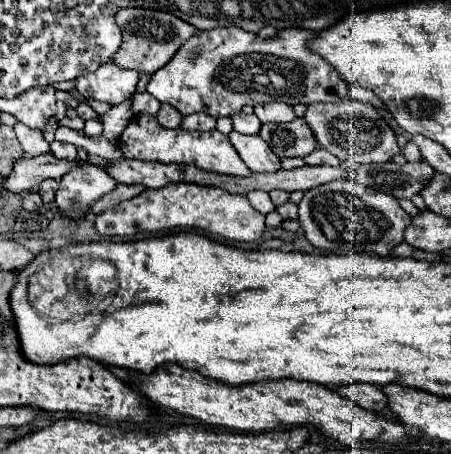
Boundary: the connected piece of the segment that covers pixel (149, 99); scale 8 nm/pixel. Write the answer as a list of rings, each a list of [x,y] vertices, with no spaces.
[[[139,93],[133,97],[133,113],[135,115],[141,115],[141,113],[153,115],[153,111],[159,111],[159,109],[161,109],[161,103],[153,95]]]

